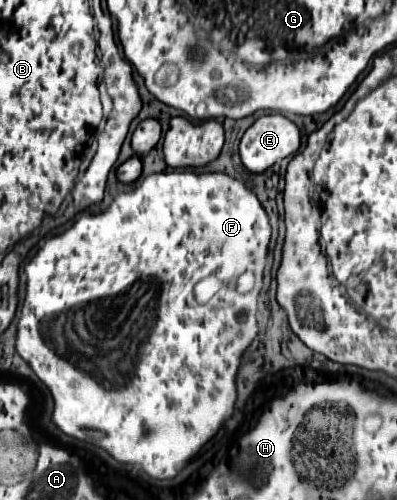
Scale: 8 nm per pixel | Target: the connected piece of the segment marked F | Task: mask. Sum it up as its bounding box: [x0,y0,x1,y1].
[16,172,270,478]

